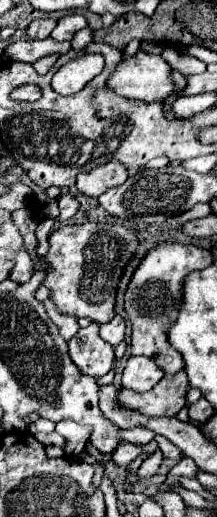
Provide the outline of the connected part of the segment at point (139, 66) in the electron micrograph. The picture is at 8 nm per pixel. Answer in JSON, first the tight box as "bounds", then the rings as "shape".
{"bounds":[107,51,173,101],"shape":[[[137,51],[133,57],[123,57],[115,71],[107,77],[107,87],[121,97],[141,101],[163,101],[173,95],[171,67],[161,55]]]}

